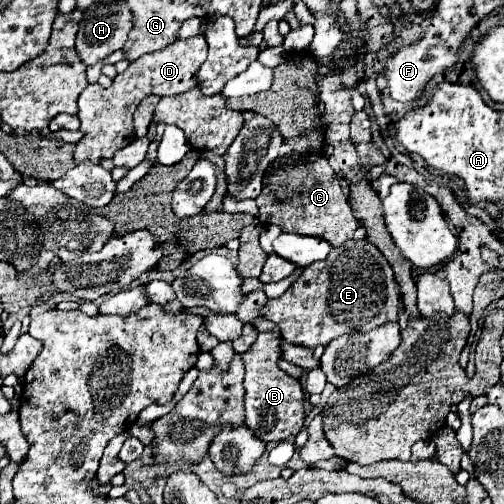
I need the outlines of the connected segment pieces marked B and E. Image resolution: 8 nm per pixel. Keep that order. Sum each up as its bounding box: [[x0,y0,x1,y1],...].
[[241,333,305,443],[263,241,399,349]]

